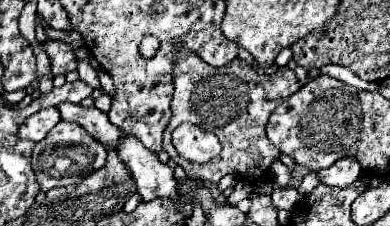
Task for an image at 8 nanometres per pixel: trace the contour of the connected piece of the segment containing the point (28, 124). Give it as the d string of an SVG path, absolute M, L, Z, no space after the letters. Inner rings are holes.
M45 108L45 110L39 110L37 114L29 116L21 128L19 128L19 138L23 140L33 140L33 142L41 142L47 132L61 120L59 116L59 110L57 108Z

